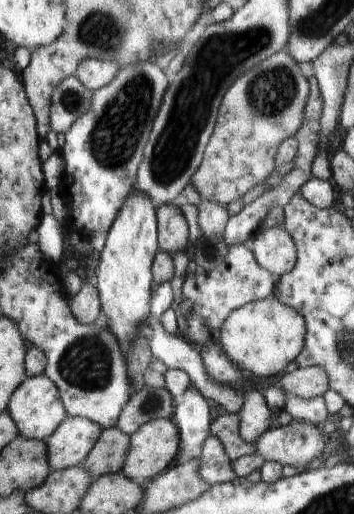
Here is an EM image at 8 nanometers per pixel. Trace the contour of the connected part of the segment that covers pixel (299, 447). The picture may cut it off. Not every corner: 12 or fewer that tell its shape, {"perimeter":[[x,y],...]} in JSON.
{"perimeter":[[274,423],[253,445],[264,461],[303,470],[322,457],[320,427]]}

